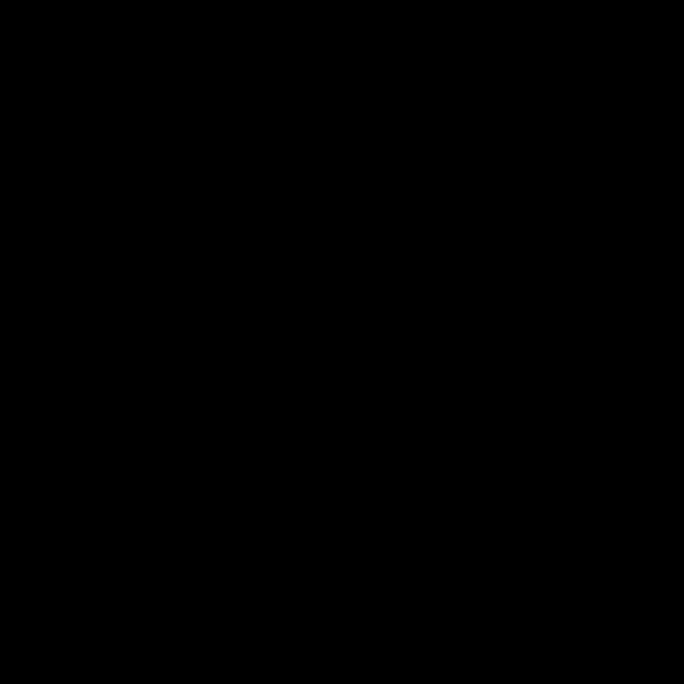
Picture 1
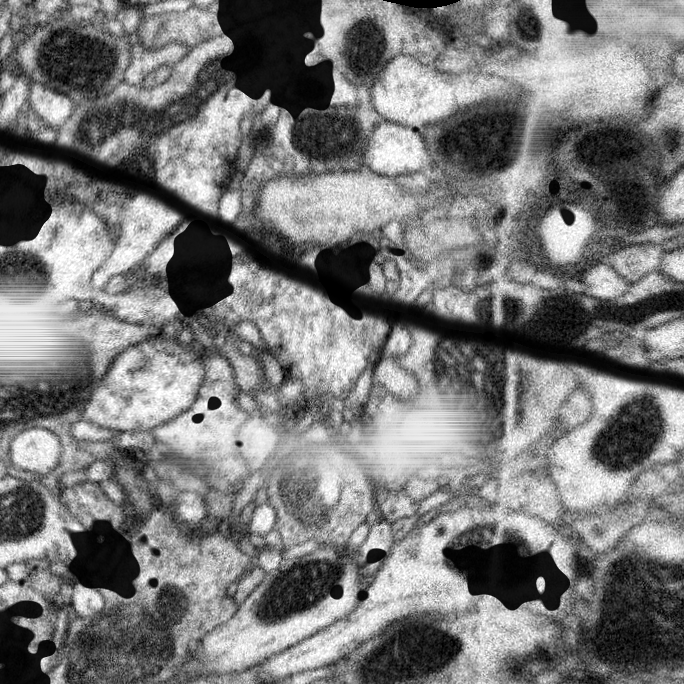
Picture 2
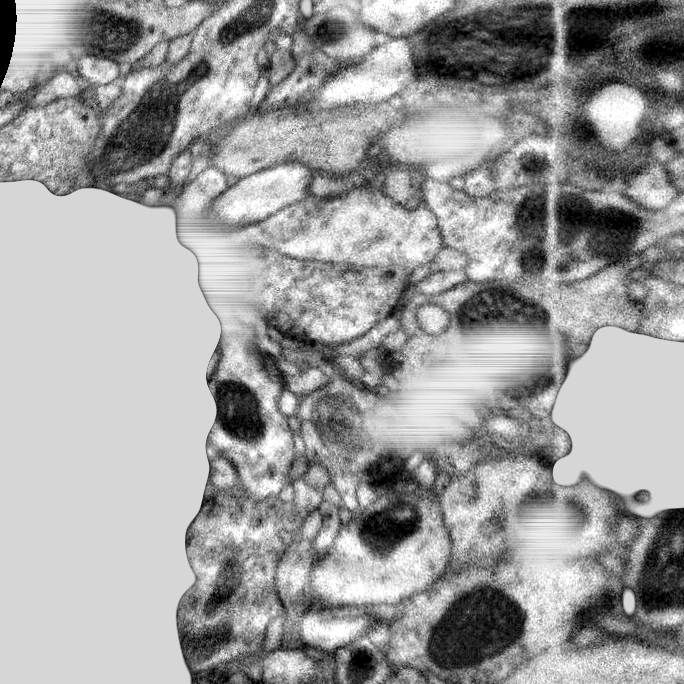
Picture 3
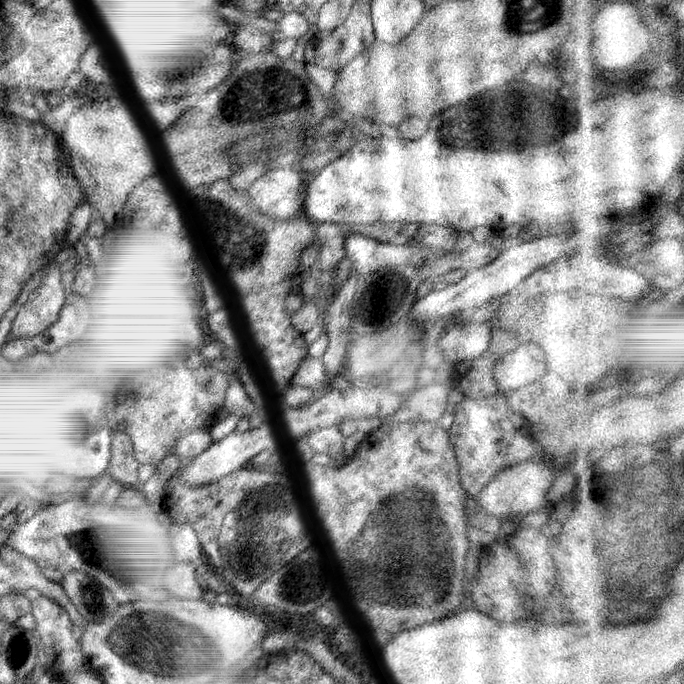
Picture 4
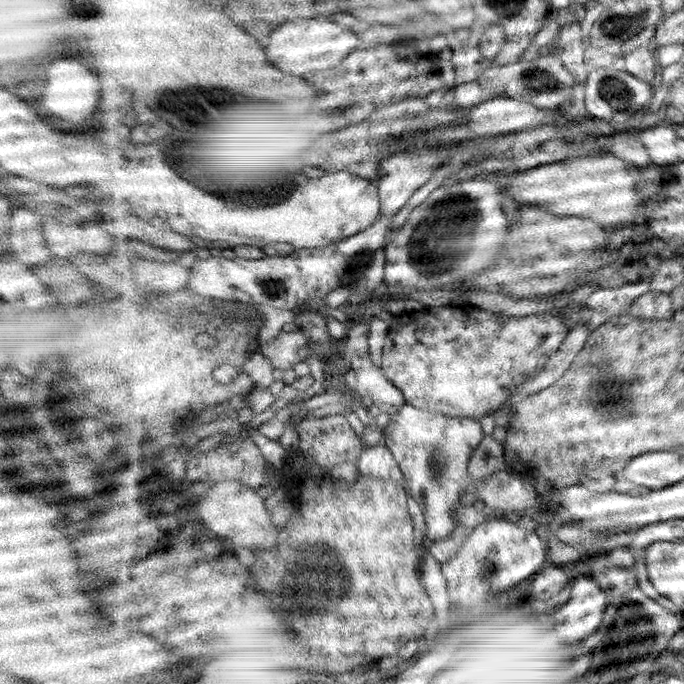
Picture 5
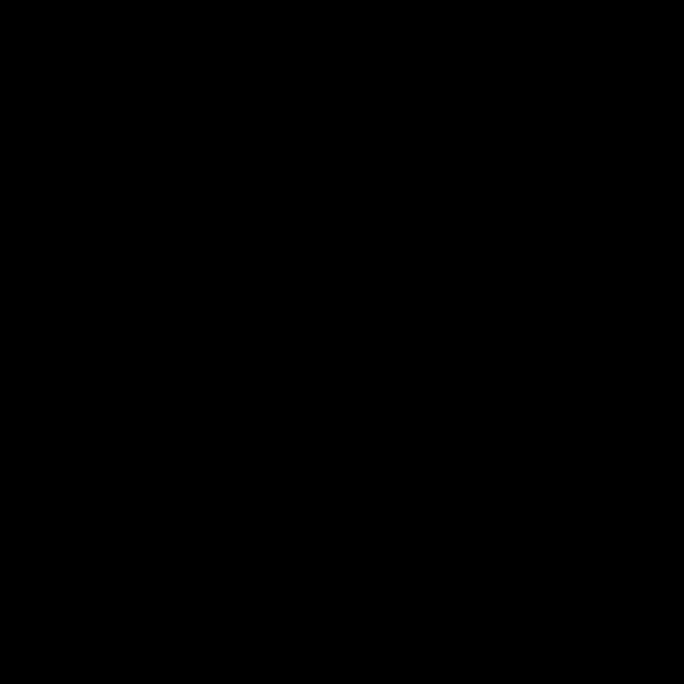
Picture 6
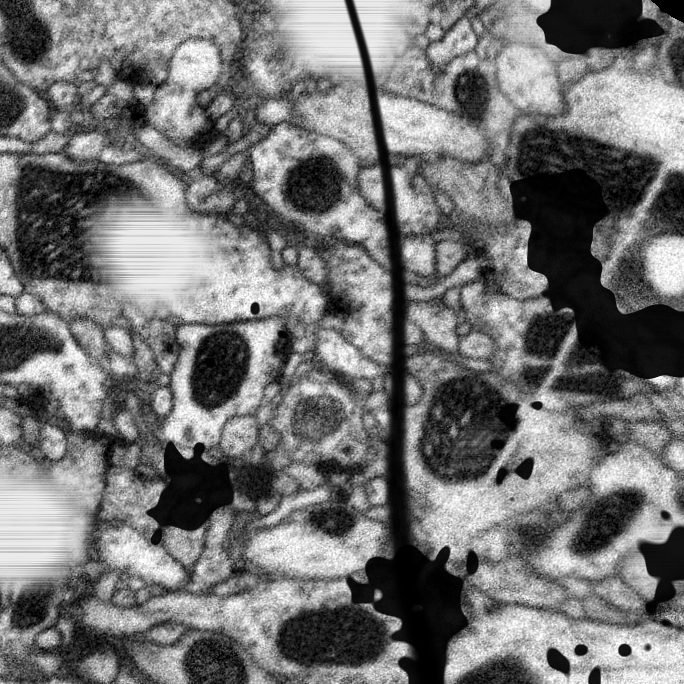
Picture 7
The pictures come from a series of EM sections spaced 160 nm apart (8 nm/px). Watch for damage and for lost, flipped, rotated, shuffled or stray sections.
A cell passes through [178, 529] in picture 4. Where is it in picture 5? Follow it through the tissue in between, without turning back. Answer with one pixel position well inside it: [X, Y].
[552, 581]

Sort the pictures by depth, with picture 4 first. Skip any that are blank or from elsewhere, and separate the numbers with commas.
4, 5, 7, 3, 2

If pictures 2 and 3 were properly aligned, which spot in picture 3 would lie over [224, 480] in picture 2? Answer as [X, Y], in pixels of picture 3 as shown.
[265, 441]

